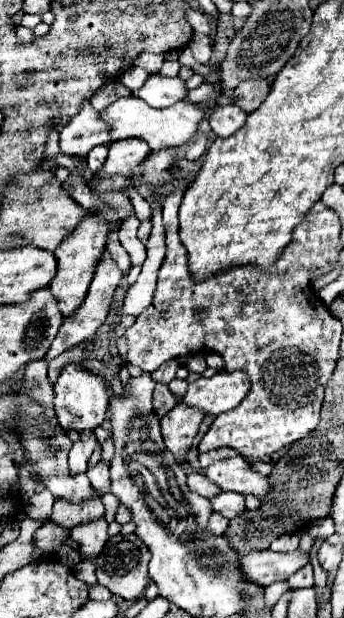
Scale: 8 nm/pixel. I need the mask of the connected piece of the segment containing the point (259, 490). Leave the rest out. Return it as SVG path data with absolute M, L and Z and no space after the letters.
M240 455L232 459L214 461L204 469L204 477L216 483L222 491L236 491L242 495L256 495L264 499L270 491L270 483L264 475L258 475L250 469L250 463L244 461Z

